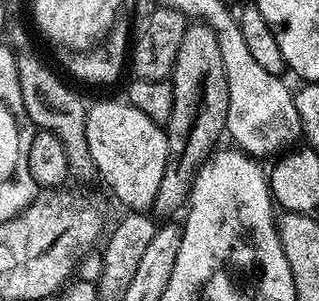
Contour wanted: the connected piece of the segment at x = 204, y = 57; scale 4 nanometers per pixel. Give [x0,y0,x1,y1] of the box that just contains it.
[150,21,230,221]

